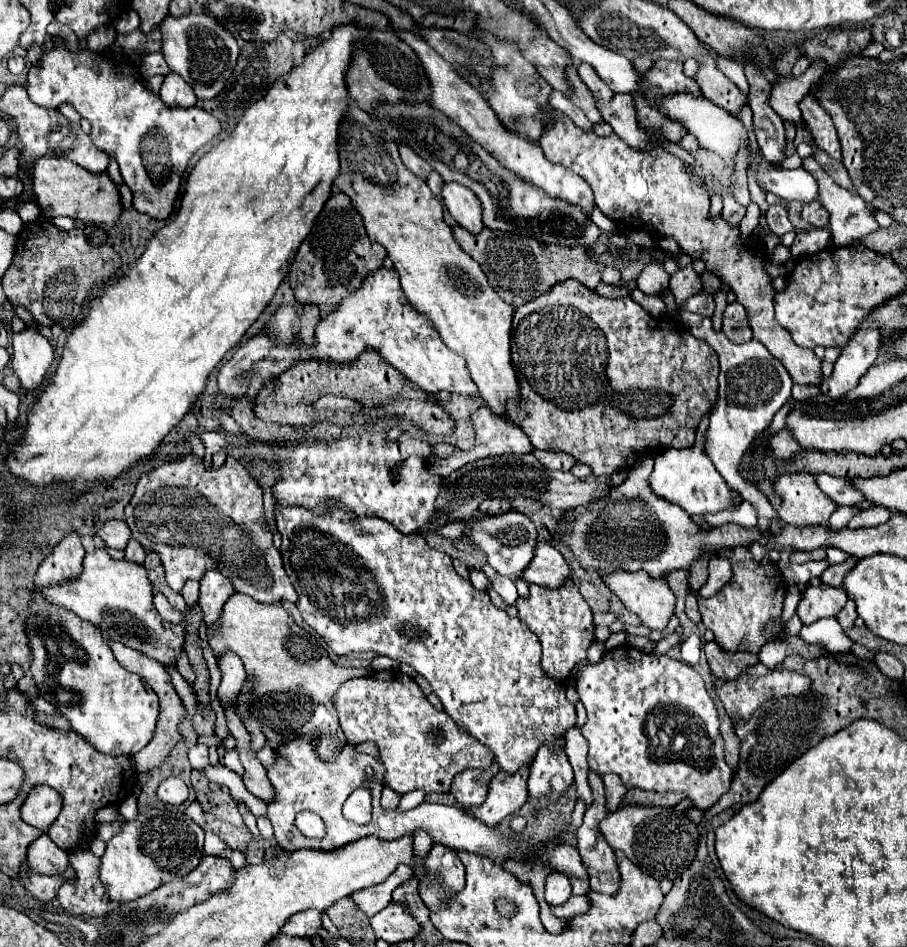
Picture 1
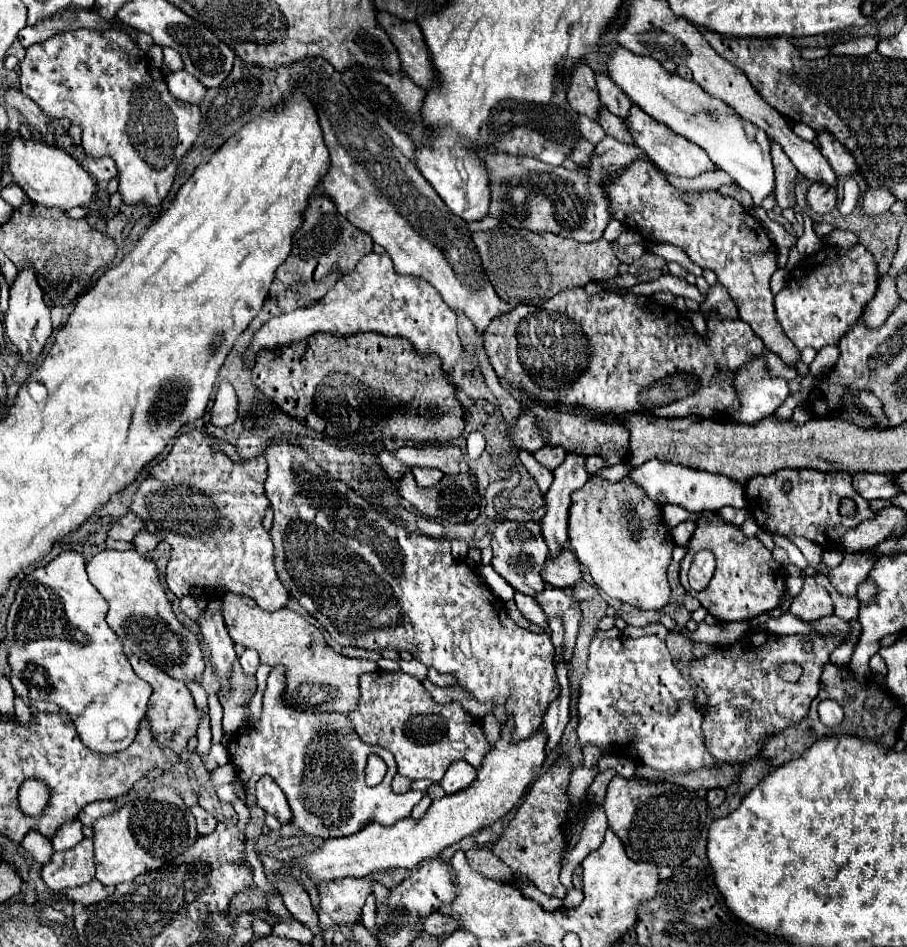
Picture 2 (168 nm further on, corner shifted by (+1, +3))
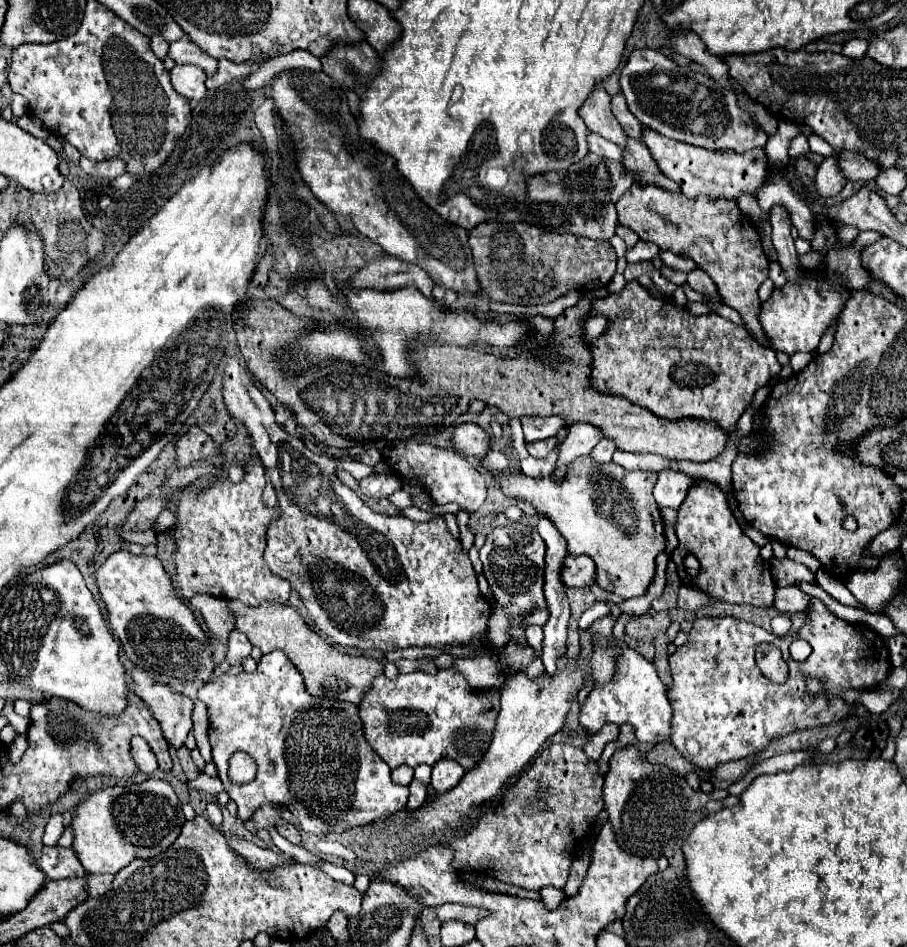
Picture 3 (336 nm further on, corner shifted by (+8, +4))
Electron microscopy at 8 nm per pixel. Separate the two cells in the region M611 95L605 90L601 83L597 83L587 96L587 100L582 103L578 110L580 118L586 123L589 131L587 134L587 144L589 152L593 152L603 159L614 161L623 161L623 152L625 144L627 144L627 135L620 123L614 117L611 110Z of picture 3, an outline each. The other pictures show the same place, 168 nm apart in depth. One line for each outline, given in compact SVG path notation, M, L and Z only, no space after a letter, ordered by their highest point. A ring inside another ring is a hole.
M597 83L578 110L580 118L586 123L589 131L600 134L613 144L624 149L627 135L611 110L611 95L601 83Z
M588 131L587 144L589 152L593 152L603 159L623 161L623 148L613 144L611 140L603 138L600 134L596 134L596 132Z

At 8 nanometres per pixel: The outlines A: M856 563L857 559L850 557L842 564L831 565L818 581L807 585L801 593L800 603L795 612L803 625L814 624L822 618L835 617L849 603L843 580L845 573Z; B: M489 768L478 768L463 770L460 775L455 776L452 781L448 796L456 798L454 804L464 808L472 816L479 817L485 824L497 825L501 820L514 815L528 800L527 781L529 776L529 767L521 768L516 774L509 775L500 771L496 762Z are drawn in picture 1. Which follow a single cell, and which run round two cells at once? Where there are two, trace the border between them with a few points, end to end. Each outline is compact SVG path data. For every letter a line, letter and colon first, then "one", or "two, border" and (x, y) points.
A: two, border (816, 581), (835, 587), (842, 587)
B: two, border (499, 770), (490, 780), (482, 803), (467, 810)

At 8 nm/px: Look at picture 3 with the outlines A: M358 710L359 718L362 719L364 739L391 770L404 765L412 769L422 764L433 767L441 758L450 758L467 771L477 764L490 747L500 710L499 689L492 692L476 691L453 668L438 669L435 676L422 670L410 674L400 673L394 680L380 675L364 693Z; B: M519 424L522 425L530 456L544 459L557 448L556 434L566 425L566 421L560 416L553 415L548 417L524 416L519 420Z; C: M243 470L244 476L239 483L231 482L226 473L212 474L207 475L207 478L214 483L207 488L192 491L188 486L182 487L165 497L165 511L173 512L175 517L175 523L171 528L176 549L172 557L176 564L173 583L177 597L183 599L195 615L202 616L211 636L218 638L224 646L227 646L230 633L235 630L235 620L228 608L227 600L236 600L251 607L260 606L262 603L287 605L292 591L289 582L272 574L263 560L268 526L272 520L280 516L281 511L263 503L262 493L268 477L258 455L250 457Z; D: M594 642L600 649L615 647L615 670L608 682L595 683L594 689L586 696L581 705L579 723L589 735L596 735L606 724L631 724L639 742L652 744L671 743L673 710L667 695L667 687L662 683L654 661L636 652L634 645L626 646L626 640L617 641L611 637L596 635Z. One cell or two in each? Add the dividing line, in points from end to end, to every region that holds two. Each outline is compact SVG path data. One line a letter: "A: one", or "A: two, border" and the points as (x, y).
A: one
B: two, border (554, 437), (546, 437), (527, 444)
C: two, border (226, 600), (223, 597), (200, 592), (185, 601)
D: one

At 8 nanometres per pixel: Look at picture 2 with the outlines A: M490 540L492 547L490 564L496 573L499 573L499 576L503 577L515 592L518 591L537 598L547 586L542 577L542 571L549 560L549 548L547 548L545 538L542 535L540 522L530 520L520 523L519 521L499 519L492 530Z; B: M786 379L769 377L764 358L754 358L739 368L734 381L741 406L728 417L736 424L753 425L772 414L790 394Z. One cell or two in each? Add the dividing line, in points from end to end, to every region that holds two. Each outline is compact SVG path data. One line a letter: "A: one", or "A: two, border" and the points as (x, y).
A: one
B: one

